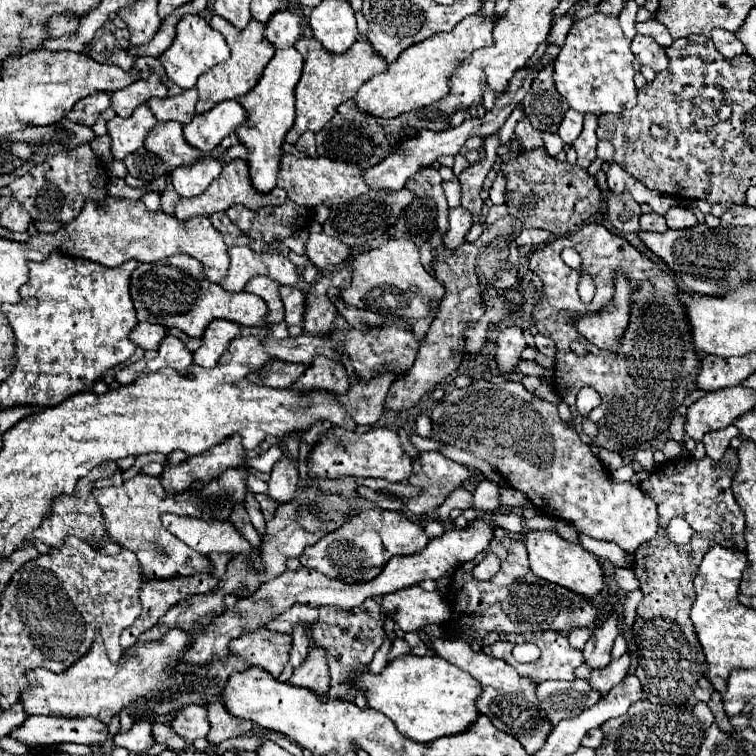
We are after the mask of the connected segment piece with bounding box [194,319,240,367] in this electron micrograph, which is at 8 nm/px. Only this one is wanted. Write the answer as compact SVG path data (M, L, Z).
M212 321L202 337L202 347L194 353L196 365L200 367L214 367L222 353L228 347L228 339L234 339L240 335L240 327L234 325L232 321Z

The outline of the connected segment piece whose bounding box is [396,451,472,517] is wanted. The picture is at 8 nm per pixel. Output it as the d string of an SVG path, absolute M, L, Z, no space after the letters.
M438 451L420 453L420 455L414 459L414 463L412 463L412 475L410 475L410 479L408 479L408 485L420 487L422 493L416 495L416 497L410 497L410 499L408 499L408 497L396 497L396 499L402 501L402 507L404 507L404 513L406 513L406 515L420 517L420 515L432 511L432 509L440 507L440 505L446 501L446 497L448 497L454 489L462 487L462 483L468 481L470 477L472 477L472 471L470 471L466 465L454 463L452 459L444 457L444 455L438 453Z

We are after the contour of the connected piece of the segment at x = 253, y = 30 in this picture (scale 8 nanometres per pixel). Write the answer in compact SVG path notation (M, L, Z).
M214 15L210 19L210 27L220 31L230 47L230 59L220 63L220 65L214 65L214 69L210 69L208 73L204 73L198 83L196 83L196 89L198 89L198 105L196 105L196 113L202 115L206 111L210 111L214 105L218 105L220 101L226 101L226 99L238 99L242 97L244 93L248 93L260 79L264 67L268 65L268 61L274 57L274 45L264 37L264 23L258 23L256 19L252 19L248 23L246 29L238 31L234 29L228 21L224 21L222 17Z

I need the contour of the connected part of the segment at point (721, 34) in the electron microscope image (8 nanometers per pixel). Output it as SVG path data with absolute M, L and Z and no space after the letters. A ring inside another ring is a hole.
M714 29L712 41L714 41L716 49L718 49L724 57L728 57L728 59L732 59L732 57L736 57L736 55L742 55L742 53L746 51L744 43L742 43L734 33L724 31L724 29Z

